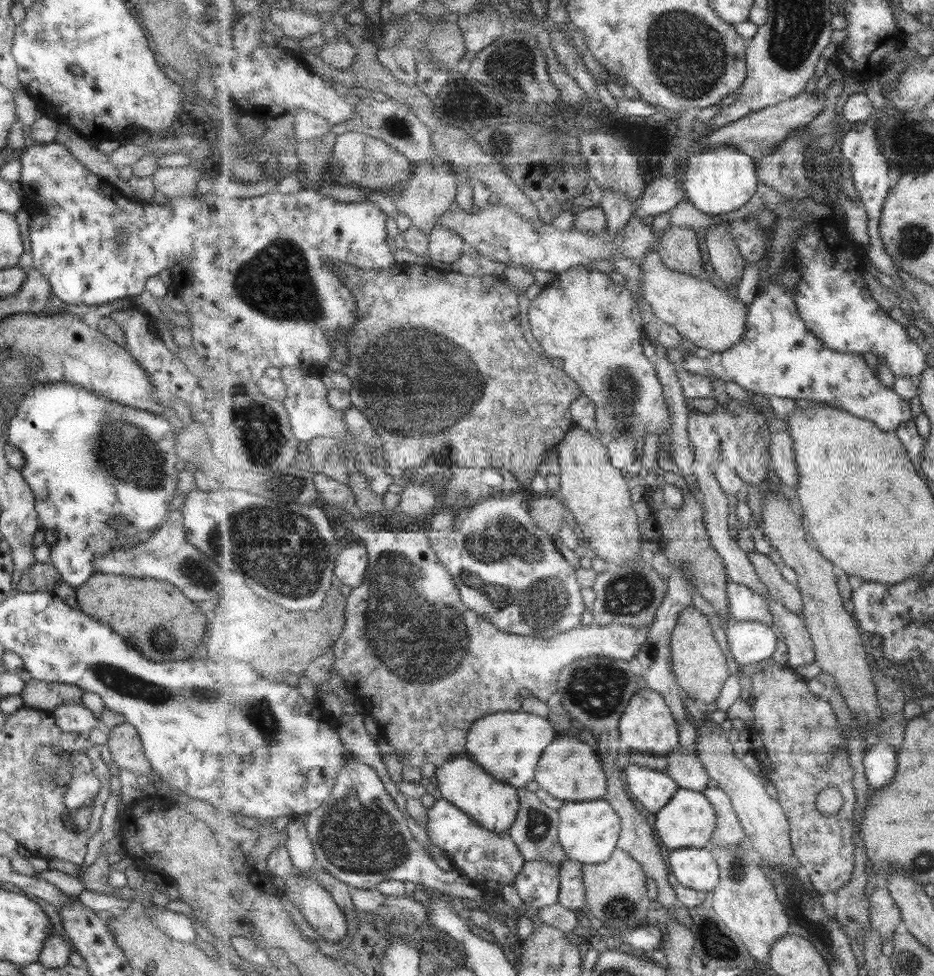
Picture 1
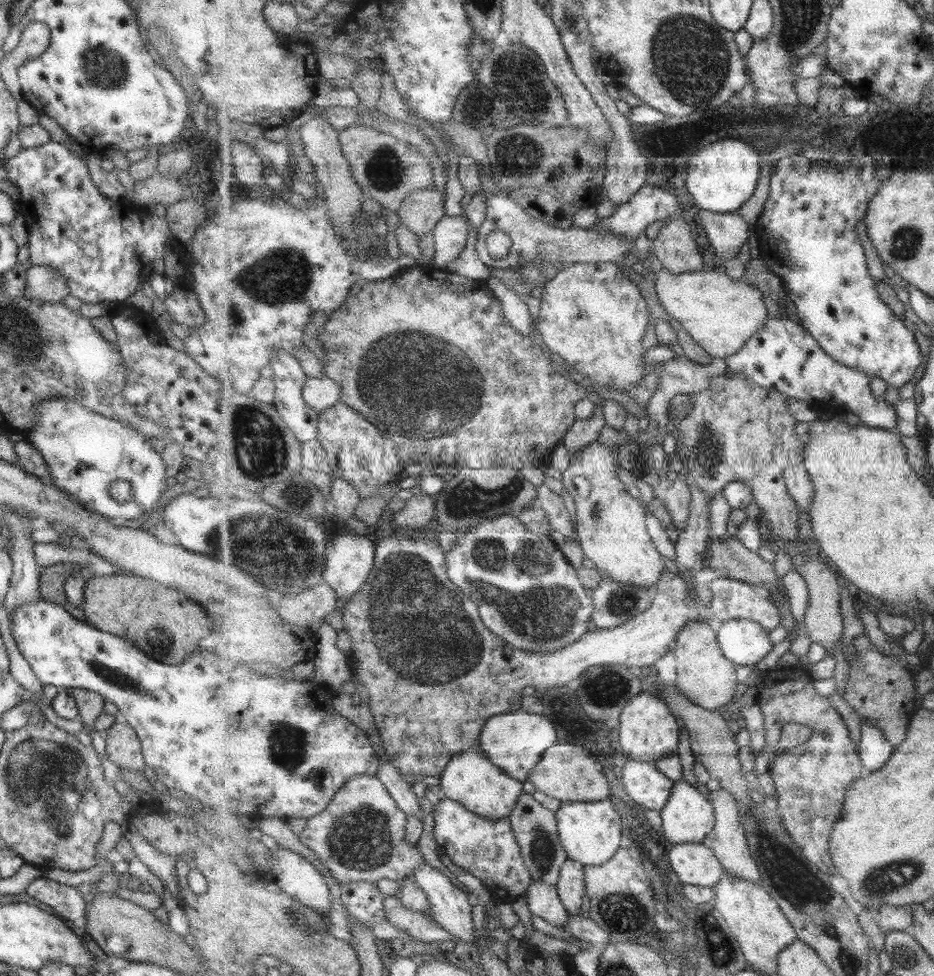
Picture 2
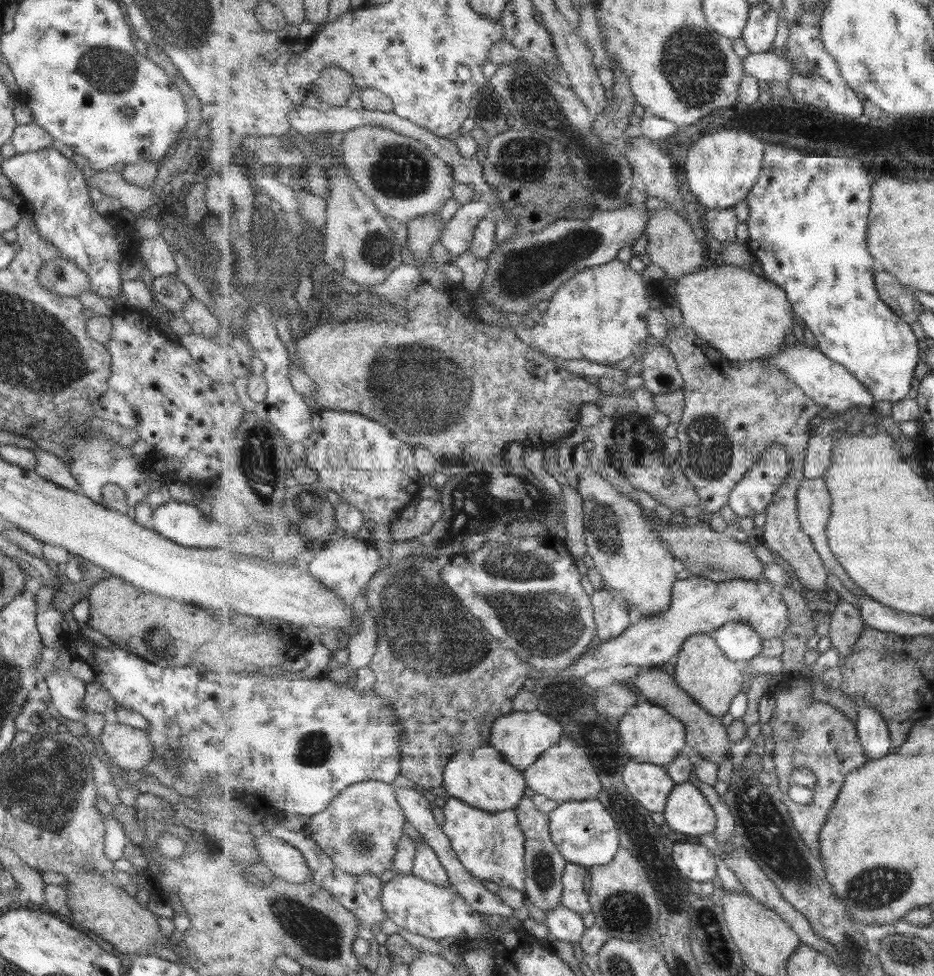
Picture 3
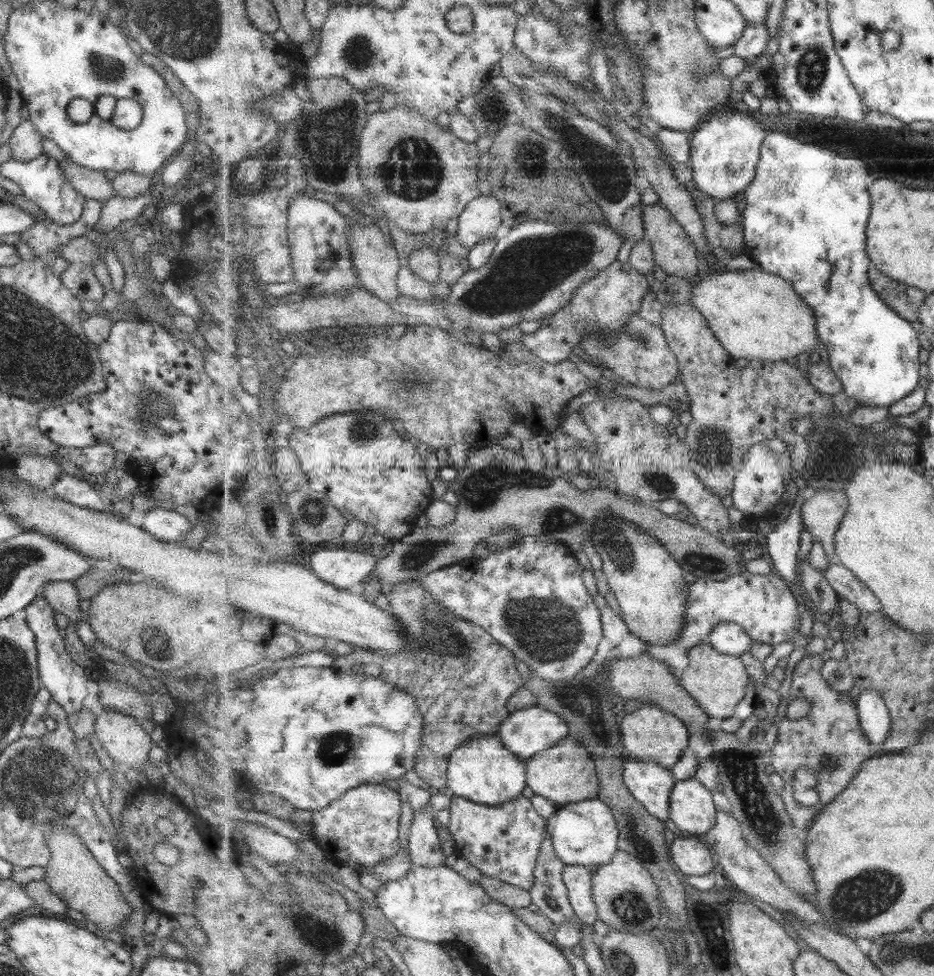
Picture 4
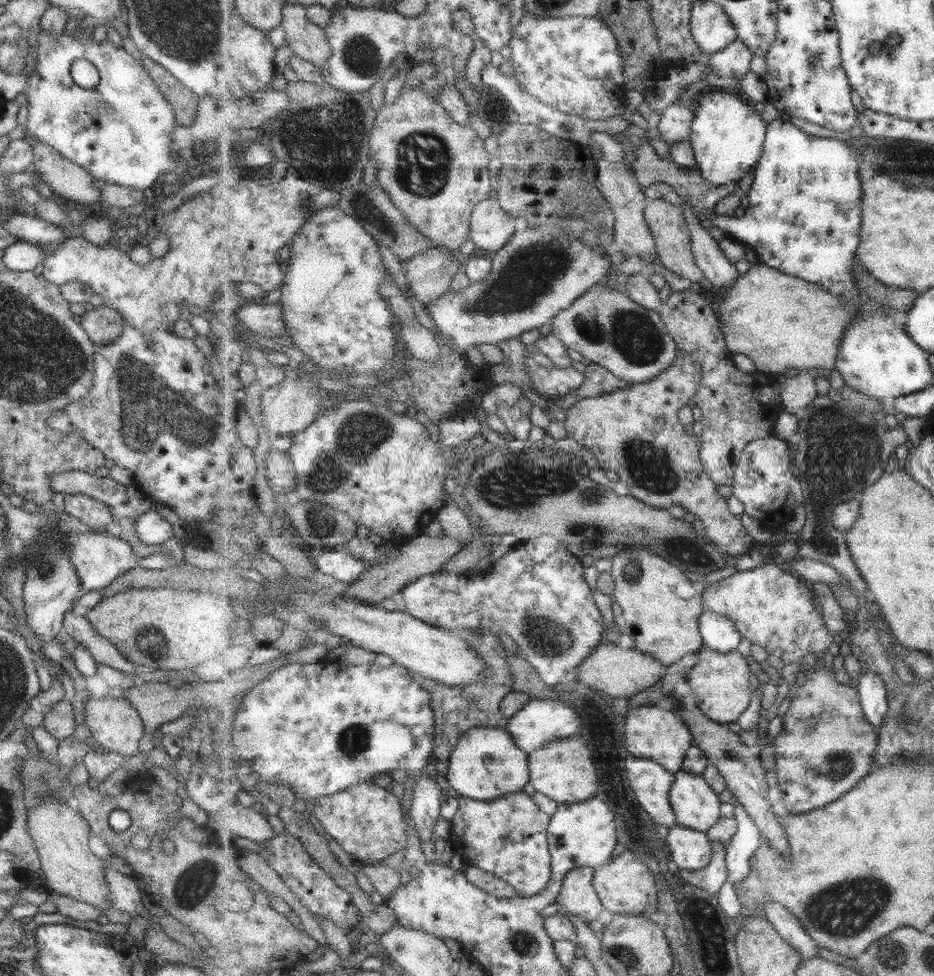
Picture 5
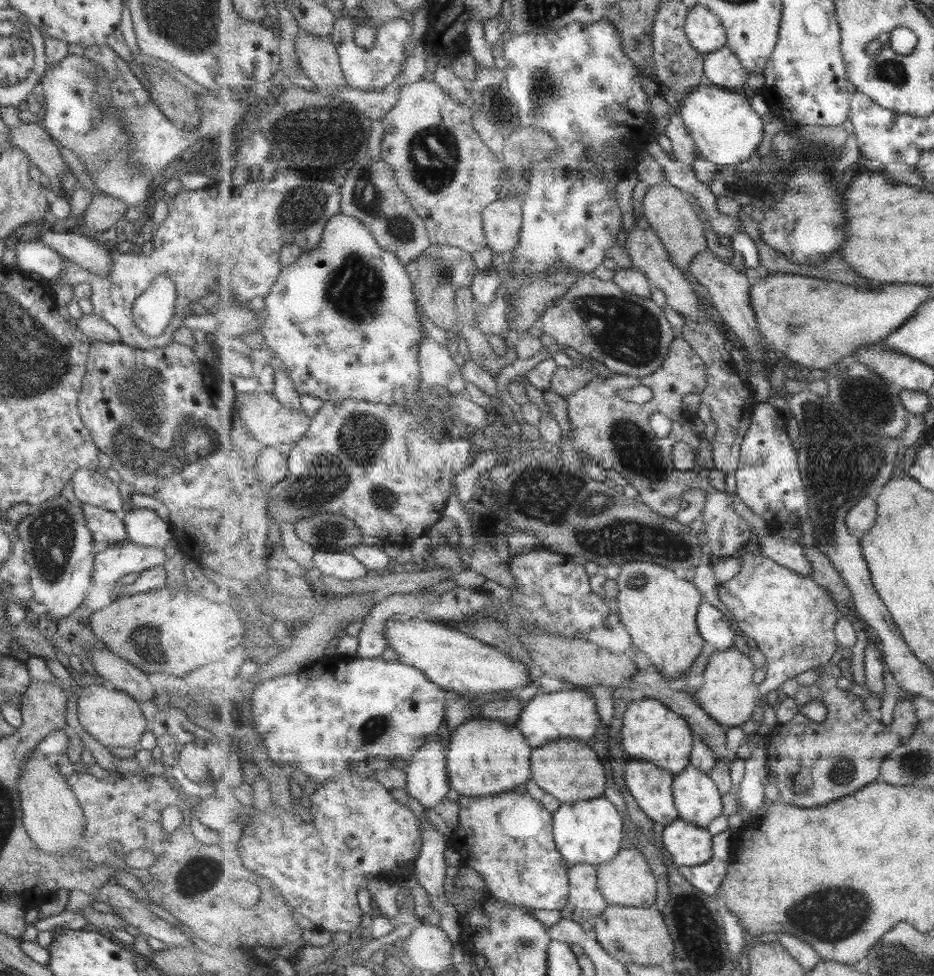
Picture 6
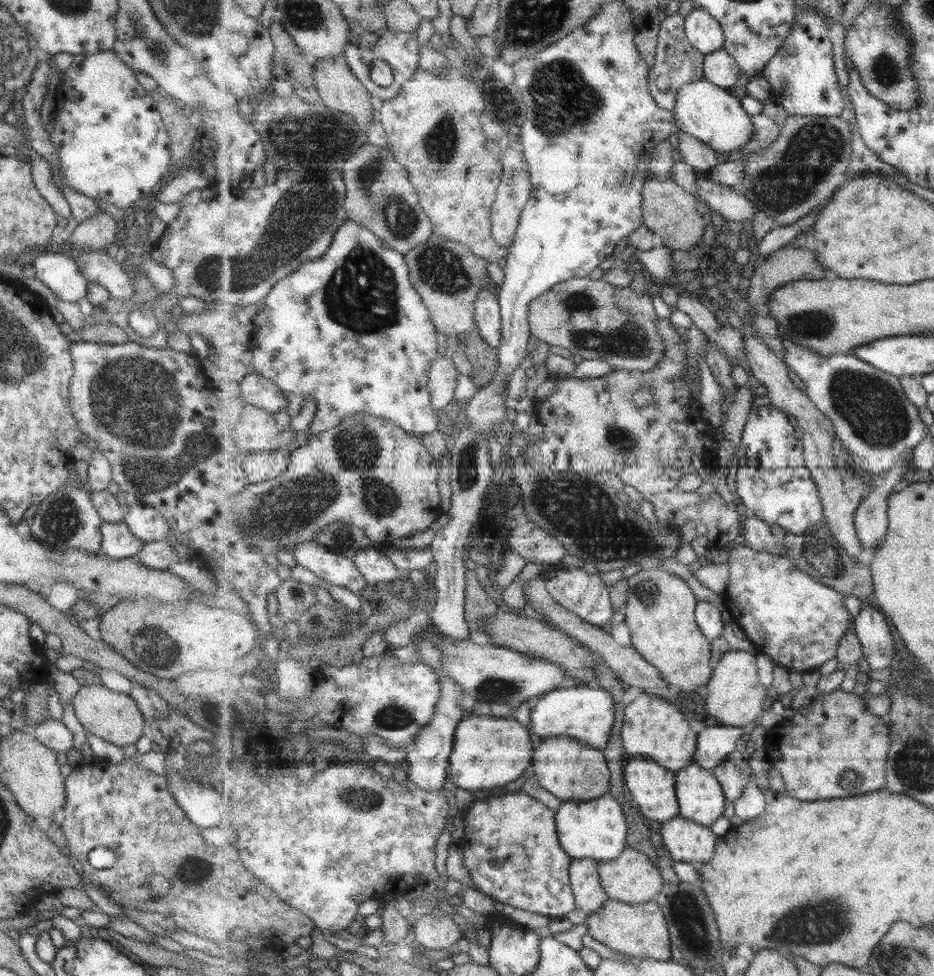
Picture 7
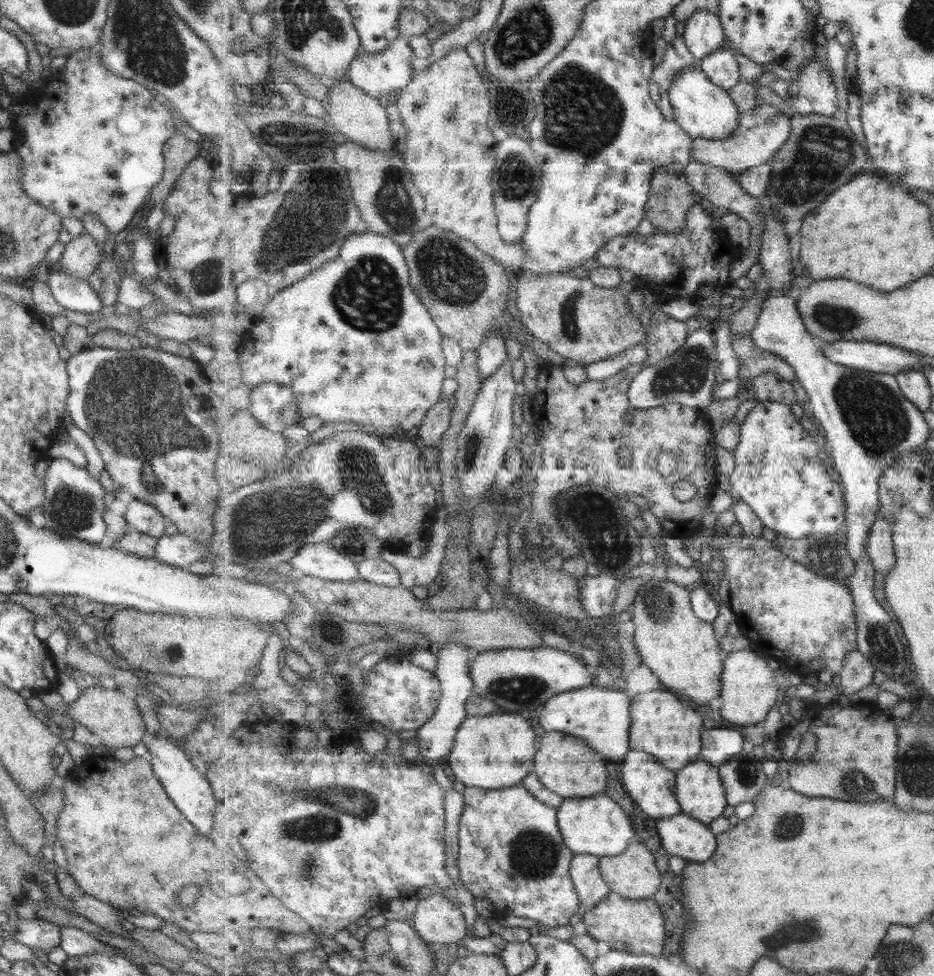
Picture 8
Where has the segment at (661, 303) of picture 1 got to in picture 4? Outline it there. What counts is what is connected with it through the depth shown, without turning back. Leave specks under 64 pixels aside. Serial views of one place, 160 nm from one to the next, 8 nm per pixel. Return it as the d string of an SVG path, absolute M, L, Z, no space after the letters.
M711 267L709 274L693 284L691 301L707 319L715 337L736 359L785 361L787 358L807 356L812 350L818 352L817 344L823 342L819 337L819 323L814 309L802 300L787 279L775 273L758 269L719 272L717 267Z

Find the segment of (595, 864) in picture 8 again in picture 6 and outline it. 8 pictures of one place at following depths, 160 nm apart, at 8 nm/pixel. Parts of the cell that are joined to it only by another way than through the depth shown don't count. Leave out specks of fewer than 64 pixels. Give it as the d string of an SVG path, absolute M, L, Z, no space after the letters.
M593 864L570 867L570 901L561 911L562 918L593 925L611 905L599 890L598 869Z

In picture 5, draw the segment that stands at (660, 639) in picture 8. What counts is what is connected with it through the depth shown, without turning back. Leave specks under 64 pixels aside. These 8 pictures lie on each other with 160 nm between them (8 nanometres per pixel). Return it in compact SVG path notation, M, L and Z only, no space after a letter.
M647 549L618 552L612 558L610 574L614 581L614 600L623 610L619 620L621 629L634 637L634 648L652 654L667 667L701 650L704 638L700 618L706 610L703 583L689 581L684 570Z

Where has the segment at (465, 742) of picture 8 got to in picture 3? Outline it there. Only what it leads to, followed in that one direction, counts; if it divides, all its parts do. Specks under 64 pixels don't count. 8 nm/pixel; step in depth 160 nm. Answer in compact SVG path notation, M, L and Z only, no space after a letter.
M491 745L455 753L447 763L443 777L443 786L451 797L463 799L474 808L491 813L516 810L528 786L524 771L507 762L504 755Z

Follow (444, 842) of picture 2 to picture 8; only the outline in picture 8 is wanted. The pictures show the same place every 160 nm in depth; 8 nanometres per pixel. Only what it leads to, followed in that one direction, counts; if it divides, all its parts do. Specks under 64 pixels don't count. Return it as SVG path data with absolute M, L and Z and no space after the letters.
M522 784L515 785L505 789L485 789L479 788L478 786L463 787L463 793L465 797L465 812L461 816L460 821L460 851L459 851L459 870L461 875L462 883L465 888L469 890L473 897L484 898L490 900L495 905L495 918L503 918L504 916L518 916L519 918L530 918L540 922L542 928L544 925L555 928L556 926L567 926L571 922L571 916L579 910L579 904L581 904L578 890L576 889L575 883L573 882L572 876L570 875L570 868L574 861L574 851L566 845L564 841L562 831L558 823L558 812L557 809L543 804L541 800L537 800L530 790L527 790Z

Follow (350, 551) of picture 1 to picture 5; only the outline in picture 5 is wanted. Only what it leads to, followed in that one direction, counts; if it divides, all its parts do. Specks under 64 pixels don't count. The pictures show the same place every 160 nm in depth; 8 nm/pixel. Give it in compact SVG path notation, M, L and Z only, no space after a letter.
M346 549L324 550L313 554L317 570L339 581L352 584L365 572L365 561L358 559Z

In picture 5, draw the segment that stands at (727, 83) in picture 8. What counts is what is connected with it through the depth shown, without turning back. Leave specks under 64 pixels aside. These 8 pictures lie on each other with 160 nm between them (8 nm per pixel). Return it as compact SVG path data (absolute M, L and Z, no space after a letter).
M735 39L725 49L709 57L709 64L718 76L723 78L739 78L740 80L751 70L753 51L741 39Z

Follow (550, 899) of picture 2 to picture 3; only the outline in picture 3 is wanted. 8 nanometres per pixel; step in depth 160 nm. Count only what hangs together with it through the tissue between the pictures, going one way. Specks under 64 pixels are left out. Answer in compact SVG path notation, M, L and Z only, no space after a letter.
M565 905L550 910L544 923L551 935L570 943L580 943L588 927L580 914Z

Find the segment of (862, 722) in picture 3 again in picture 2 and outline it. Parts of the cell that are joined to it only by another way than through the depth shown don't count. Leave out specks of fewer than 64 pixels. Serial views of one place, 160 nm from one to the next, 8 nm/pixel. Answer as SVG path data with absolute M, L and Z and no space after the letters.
M862 723L862 736L860 740L860 757L869 772L881 770L893 756L896 748L885 737L885 731L880 726Z

